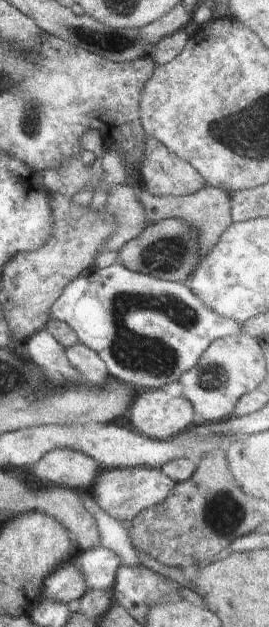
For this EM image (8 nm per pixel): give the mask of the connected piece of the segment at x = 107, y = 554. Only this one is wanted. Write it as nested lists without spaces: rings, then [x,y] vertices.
[[[91,548],[81,551],[79,557],[68,560],[78,565],[86,579],[86,591],[97,590],[111,593],[116,571],[122,565],[120,557],[109,548]]]

